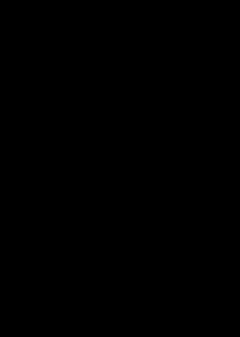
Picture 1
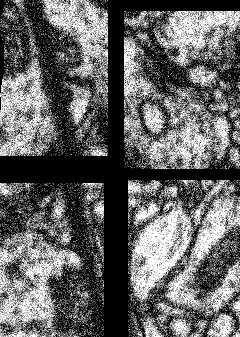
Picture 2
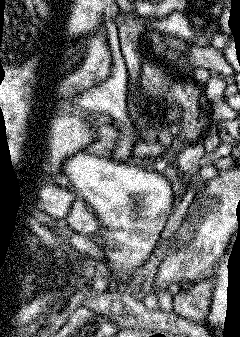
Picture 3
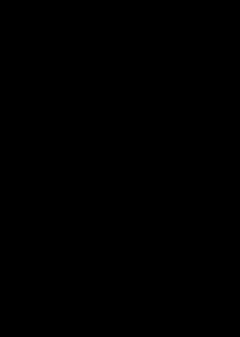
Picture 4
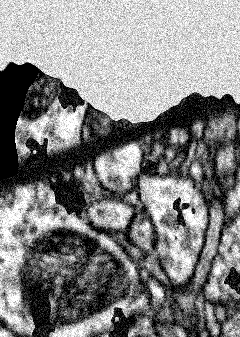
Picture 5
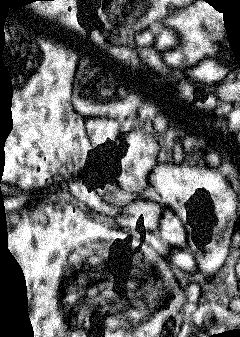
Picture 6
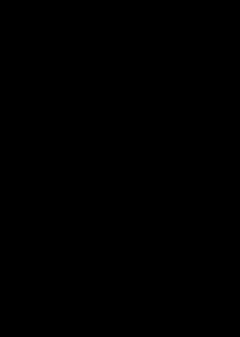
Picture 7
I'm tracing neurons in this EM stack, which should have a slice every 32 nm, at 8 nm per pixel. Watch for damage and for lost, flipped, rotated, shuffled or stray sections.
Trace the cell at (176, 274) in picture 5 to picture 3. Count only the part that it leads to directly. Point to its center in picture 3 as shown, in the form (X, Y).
(138, 200)

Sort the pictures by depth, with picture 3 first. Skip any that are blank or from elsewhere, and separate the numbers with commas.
3, 6, 5, 2

